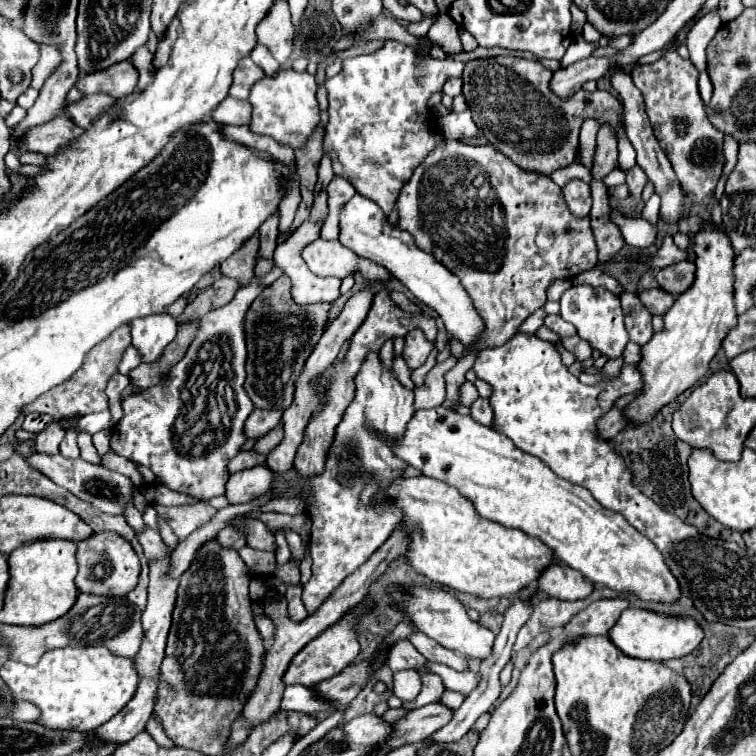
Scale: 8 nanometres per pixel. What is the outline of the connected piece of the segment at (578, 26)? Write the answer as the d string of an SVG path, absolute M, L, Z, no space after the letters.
M572 4L572 34L576 34L576 36L580 36L582 34L582 26L584 26L584 22L586 22L586 16L584 16L584 12L578 8L578 6L574 6Z

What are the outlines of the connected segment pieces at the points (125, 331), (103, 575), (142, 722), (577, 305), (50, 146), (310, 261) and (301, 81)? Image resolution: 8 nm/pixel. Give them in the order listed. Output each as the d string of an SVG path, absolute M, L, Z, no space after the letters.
M120 326L104 342L88 350L88 354L84 356L84 364L80 366L80 370L76 370L76 374L72 374L72 378L68 378L68 382L54 386L52 390L48 390L48 394L42 394L40 398L36 398L36 402L24 406L22 414L40 412L60 422L60 420L68 420L74 416L86 416L92 412L108 410L108 396L104 390L106 390L110 376L116 372L116 362L120 362L120 354L126 350L126 346L130 346L130 326Z
M98 532L78 544L78 576L76 586L86 594L126 596L134 590L140 574L140 560L134 548L116 532Z
M162 676L148 678L148 680L142 678L132 702L116 718L112 718L108 724L96 730L96 734L102 738L102 744L108 742L126 744L146 728L146 722L158 698L160 684L162 684Z
M572 286L566 290L566 294L560 298L560 316L574 324L578 330L578 336L590 342L592 348L600 350L600 354L608 358L618 358L624 352L624 346L628 344L628 332L624 328L624 312L620 308L620 298L612 294L610 290L602 286Z
M66 114L52 118L40 126L34 126L24 132L24 136L18 140L18 150L22 152L40 152L44 156L56 154L54 150L60 150L64 142L70 142L72 138L78 138L84 130L78 128L74 122L66 118Z
M318 238L302 250L302 258L308 264L308 268L318 276L335 276L342 279L349 273L356 274L358 271L362 272L366 278L380 280L380 282L388 280L390 276L384 270L384 266L356 256L338 240Z
M288 68L288 70L280 70L274 76L264 76L260 82L252 86L248 102L252 104L252 118L248 128L254 134L274 138L278 144L290 146L292 150L304 148L320 122L316 80L308 72L296 72Z

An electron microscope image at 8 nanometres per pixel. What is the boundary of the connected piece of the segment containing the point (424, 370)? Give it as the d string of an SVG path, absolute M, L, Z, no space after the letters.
M434 350L434 352L428 356L428 360L426 360L424 366L420 366L420 368L416 368L416 370L412 372L412 380L414 380L416 386L422 386L422 384L424 384L424 376L434 368L434 364L436 364L436 354L438 354L438 350Z

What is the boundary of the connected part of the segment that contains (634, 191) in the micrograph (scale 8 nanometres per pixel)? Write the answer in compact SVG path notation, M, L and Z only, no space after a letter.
M634 166L634 168L630 168L626 172L626 184L628 184L630 196L634 200L640 200L640 194L642 194L642 188L644 188L646 182L648 182L648 178L646 178L646 174L644 174L644 170L640 166Z

